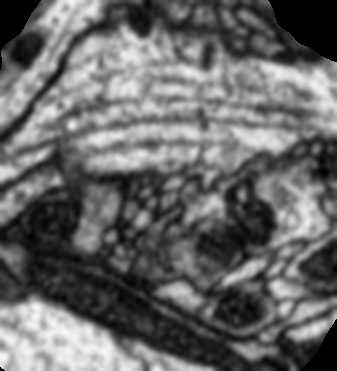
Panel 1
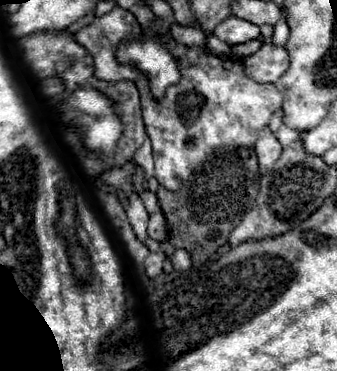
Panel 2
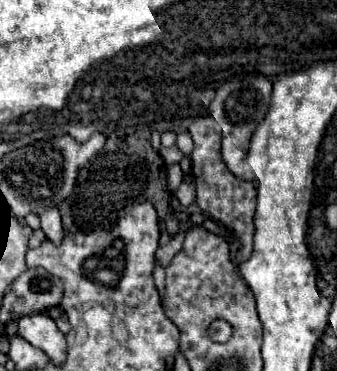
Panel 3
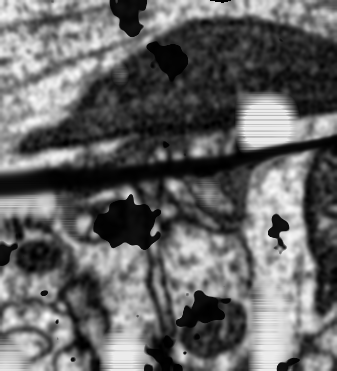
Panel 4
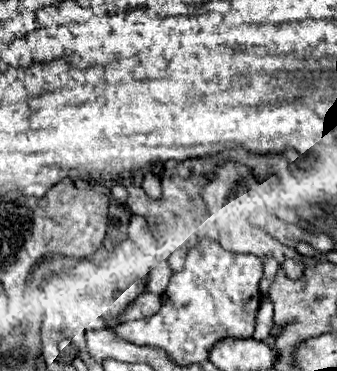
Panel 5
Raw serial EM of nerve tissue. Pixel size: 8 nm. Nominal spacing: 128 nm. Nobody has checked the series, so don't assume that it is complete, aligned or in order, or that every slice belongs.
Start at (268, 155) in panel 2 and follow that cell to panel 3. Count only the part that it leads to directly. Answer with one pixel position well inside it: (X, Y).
(51, 221)

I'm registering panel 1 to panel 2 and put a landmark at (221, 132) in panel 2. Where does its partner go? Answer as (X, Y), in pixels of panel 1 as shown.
(264, 209)

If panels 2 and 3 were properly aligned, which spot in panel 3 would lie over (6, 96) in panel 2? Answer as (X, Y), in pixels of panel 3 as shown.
(331, 305)

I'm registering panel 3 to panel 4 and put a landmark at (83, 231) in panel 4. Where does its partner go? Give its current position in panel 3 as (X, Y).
(90, 272)

